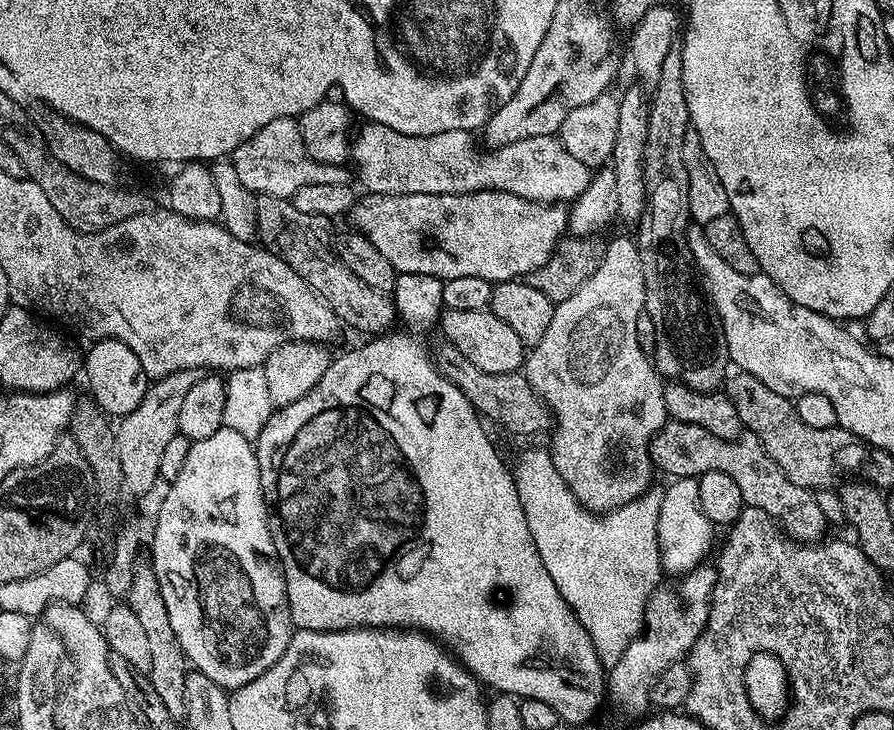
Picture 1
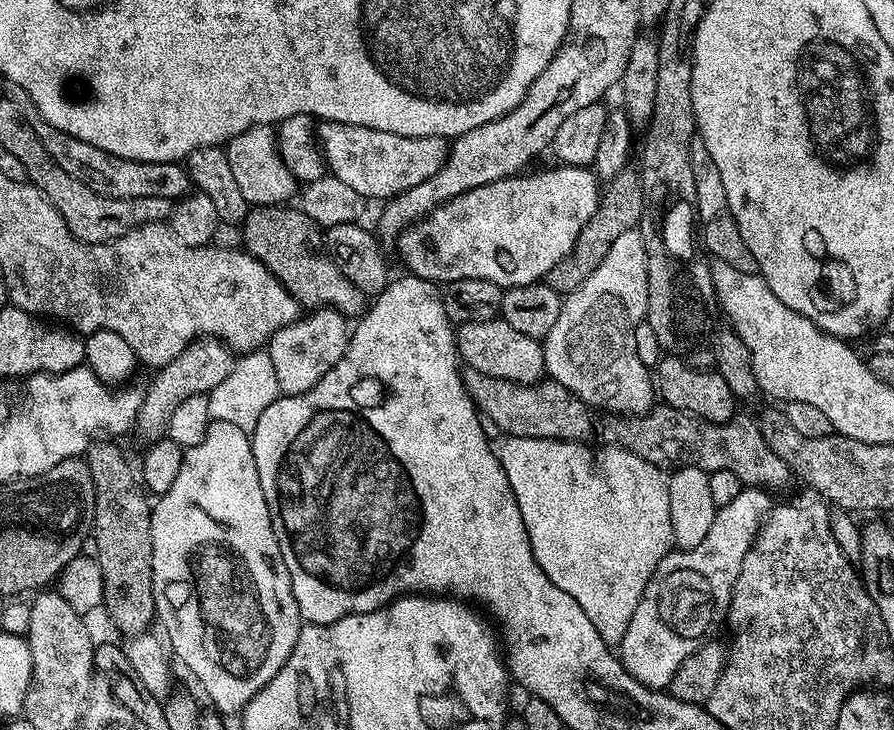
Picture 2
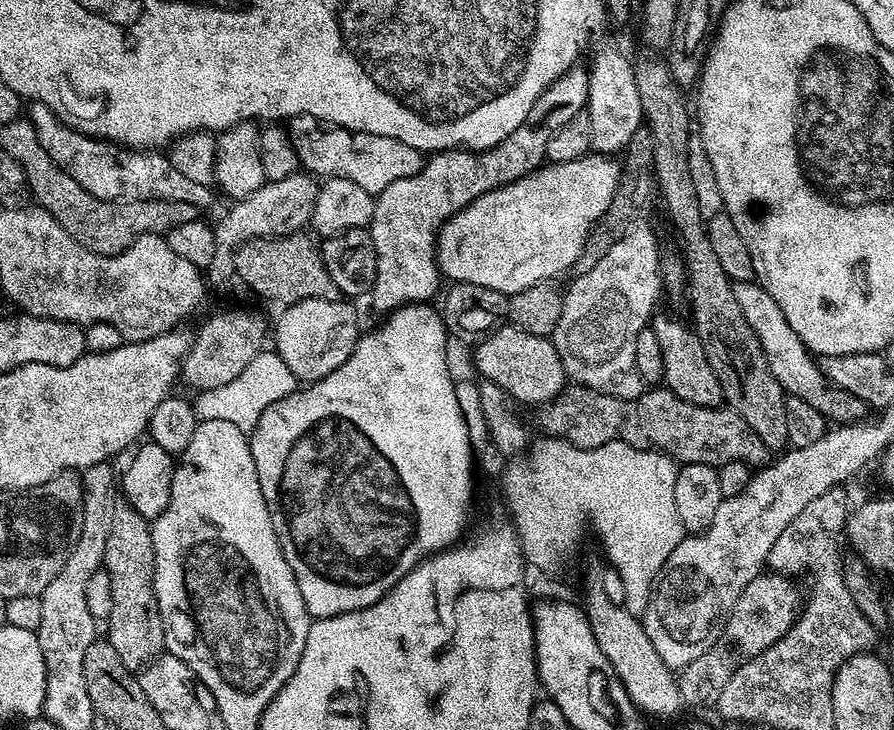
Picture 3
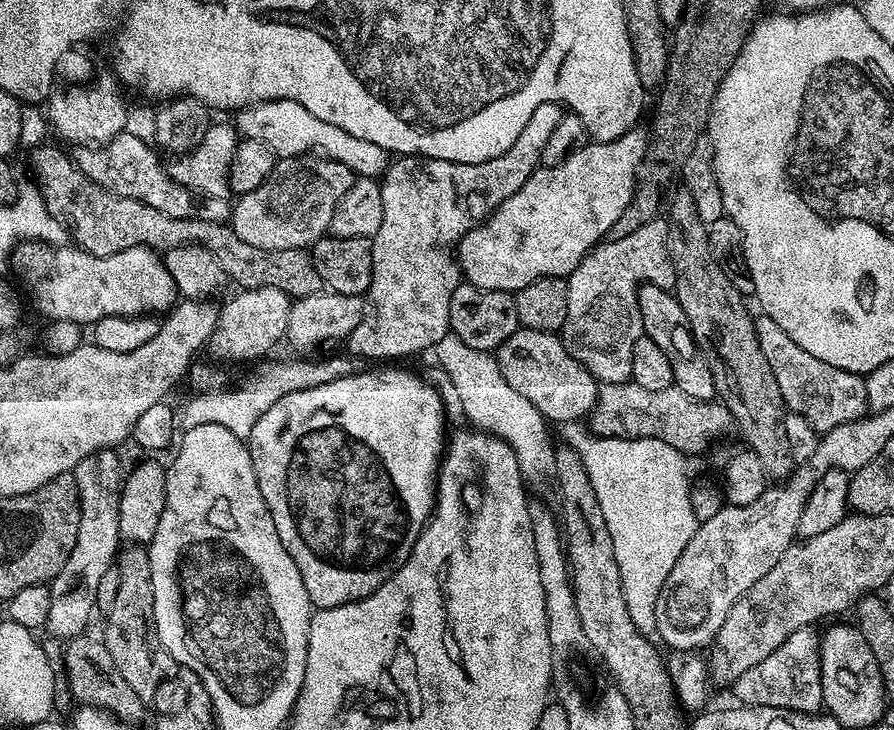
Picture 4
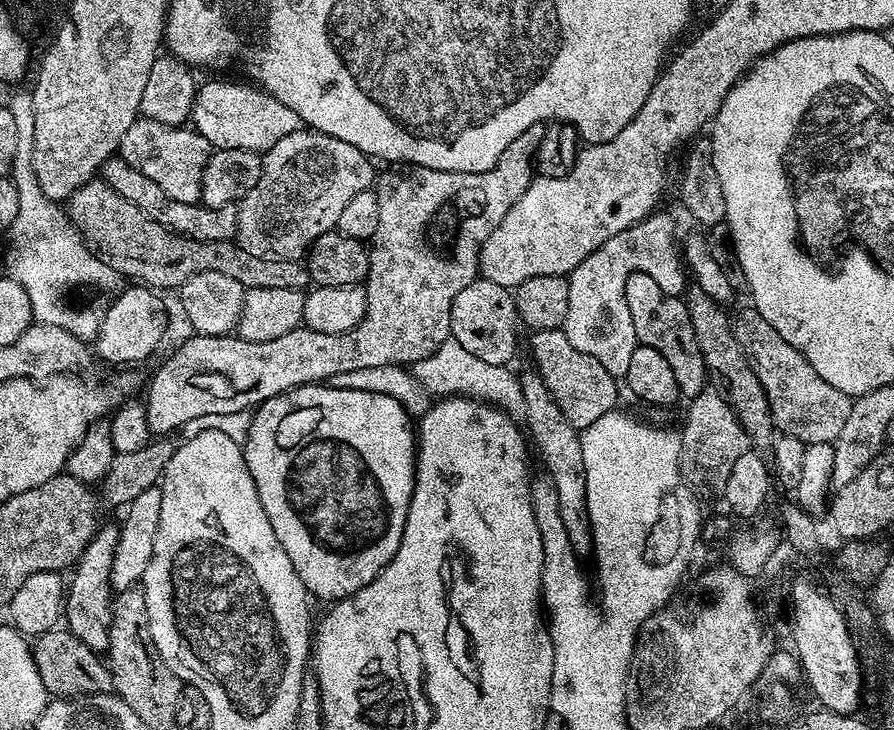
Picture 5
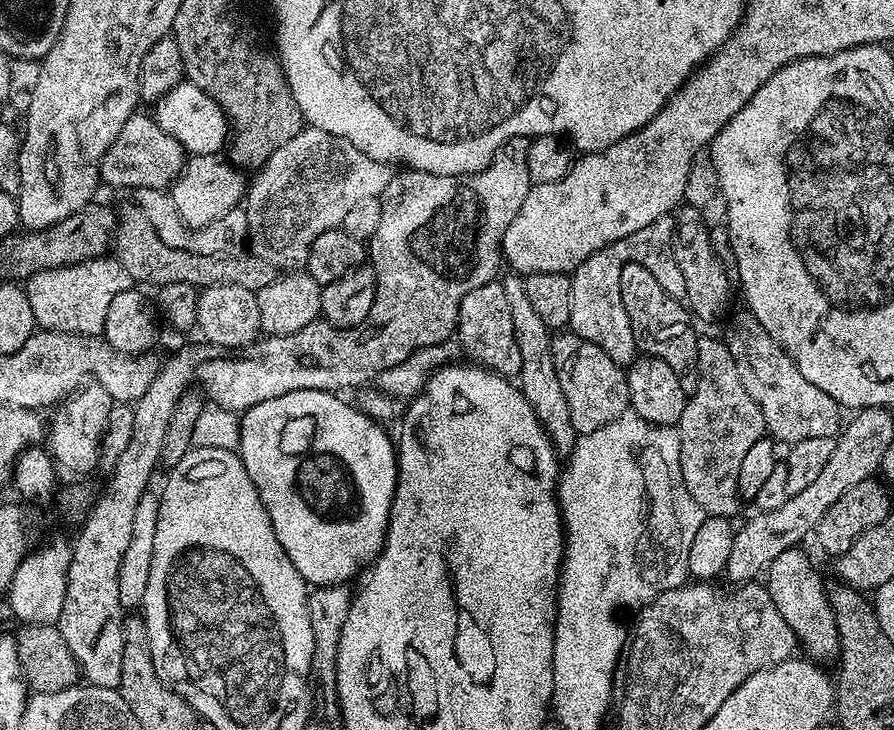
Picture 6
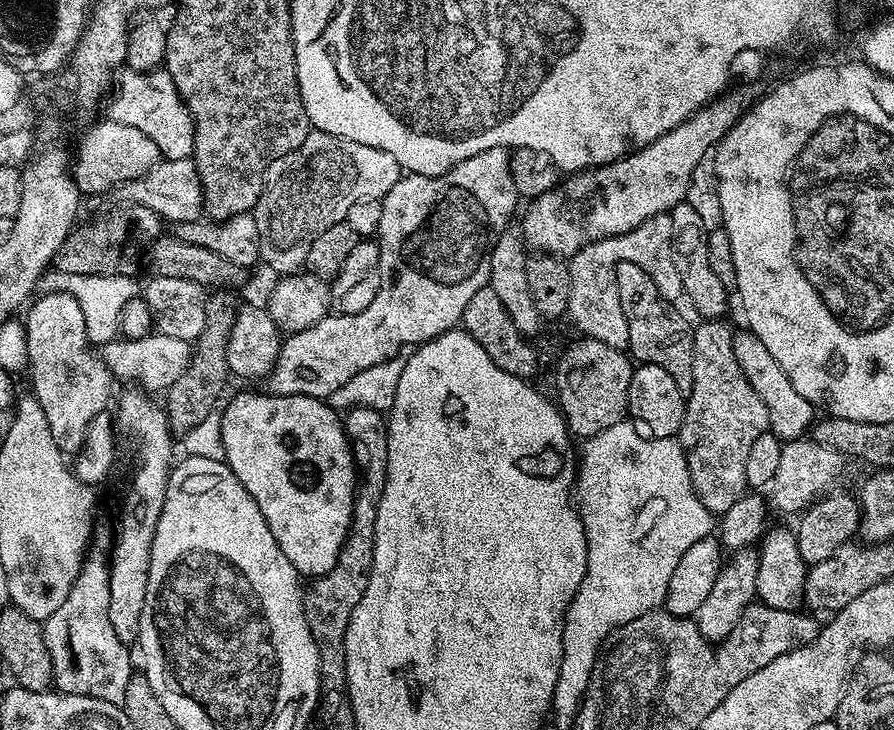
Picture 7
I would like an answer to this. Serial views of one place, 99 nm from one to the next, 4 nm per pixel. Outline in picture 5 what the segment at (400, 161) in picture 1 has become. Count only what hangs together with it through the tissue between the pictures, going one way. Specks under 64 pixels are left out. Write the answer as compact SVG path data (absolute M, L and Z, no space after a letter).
M208 80L197 87L190 124L195 132L206 138L213 149L250 150L263 154L286 135L301 131L298 114L294 114L290 106L282 106L282 102L278 102L278 98L274 98L269 92L248 84Z

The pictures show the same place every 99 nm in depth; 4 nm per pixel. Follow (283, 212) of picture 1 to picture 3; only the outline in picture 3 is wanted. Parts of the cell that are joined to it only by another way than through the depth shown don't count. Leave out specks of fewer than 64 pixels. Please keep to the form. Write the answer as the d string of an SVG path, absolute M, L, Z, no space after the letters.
M304 235L252 239L239 245L235 252L235 275L240 275L241 282L249 284L258 295L268 300L277 300L280 306L297 304L310 298L337 299L334 278L326 274L317 241L311 235Z

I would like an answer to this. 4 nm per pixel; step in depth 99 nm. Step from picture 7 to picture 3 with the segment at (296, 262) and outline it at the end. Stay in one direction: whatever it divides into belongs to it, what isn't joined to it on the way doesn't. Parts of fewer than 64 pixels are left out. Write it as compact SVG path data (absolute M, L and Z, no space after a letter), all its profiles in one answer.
M295 172L286 178L266 182L254 194L235 201L221 222L213 225L214 258L206 269L207 283L216 288L225 286L226 278L231 277L232 269L235 267L236 249L246 241L293 235L301 231L302 226L307 227L312 219L317 190L317 183L311 175Z

